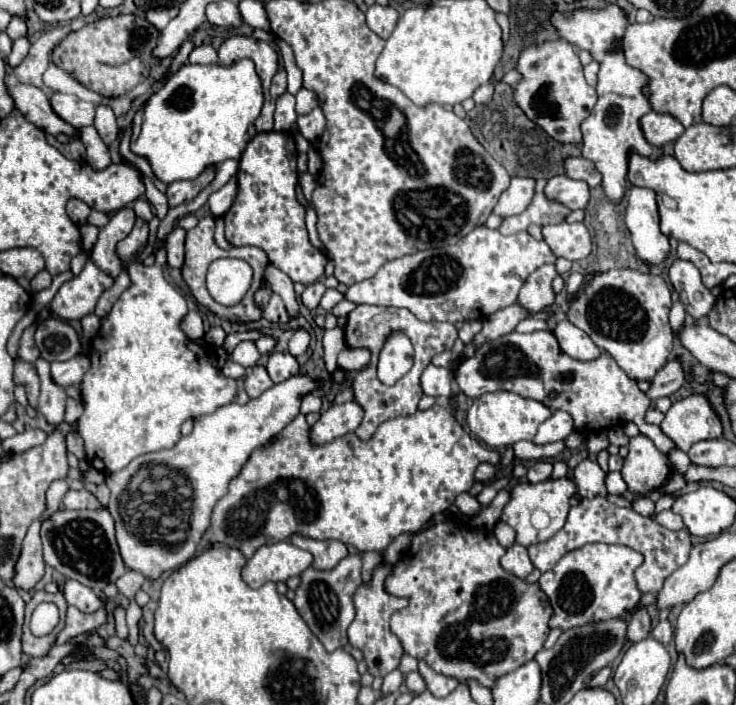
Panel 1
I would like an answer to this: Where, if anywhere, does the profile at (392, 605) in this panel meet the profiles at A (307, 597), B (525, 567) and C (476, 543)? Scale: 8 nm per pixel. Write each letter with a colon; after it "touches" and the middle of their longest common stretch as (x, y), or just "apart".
A: touches (354, 613)
B: apart
C: touches (395, 611)

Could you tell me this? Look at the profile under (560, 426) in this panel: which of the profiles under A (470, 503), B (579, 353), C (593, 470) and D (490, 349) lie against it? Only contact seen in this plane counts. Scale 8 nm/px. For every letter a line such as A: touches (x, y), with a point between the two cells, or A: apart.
A: apart
B: apart
C: apart
D: touches (569, 415)

